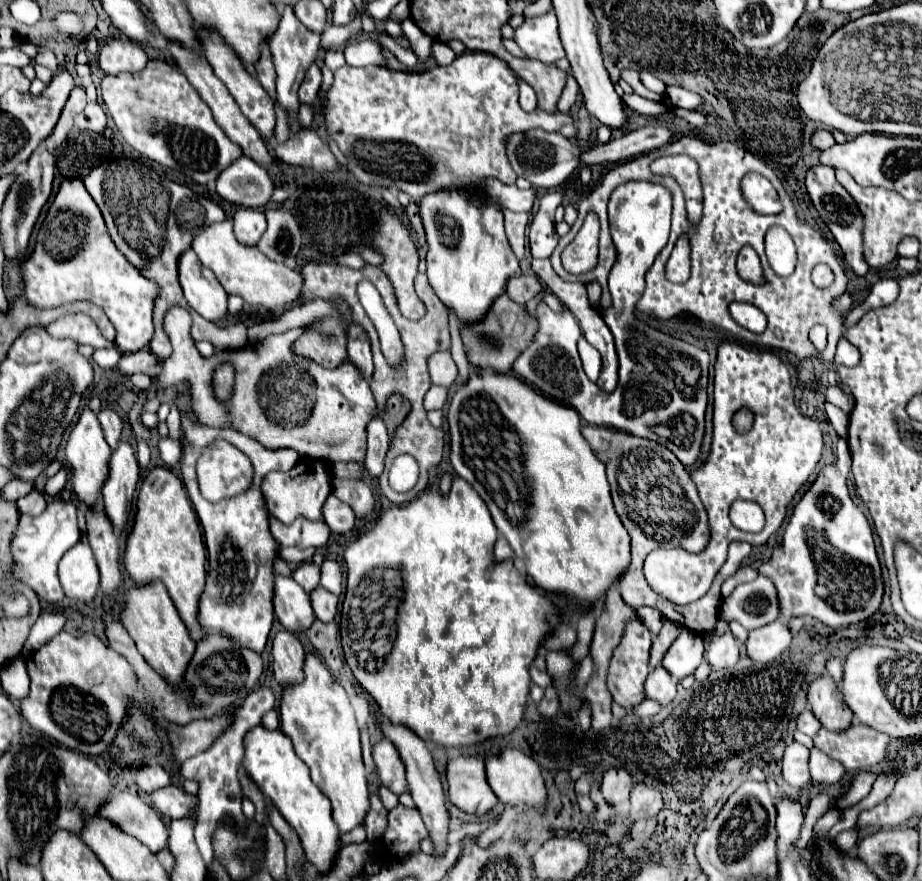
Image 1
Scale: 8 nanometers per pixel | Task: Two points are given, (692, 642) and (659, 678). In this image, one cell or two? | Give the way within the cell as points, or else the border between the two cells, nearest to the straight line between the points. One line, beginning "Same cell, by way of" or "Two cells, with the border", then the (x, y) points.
Two cells, with the border (661, 666), (664, 667), (664, 669), (666, 669), (666, 671), (668, 671), (668, 673), (670, 673), (670, 675), (675, 680), (677, 680), (679, 684)

